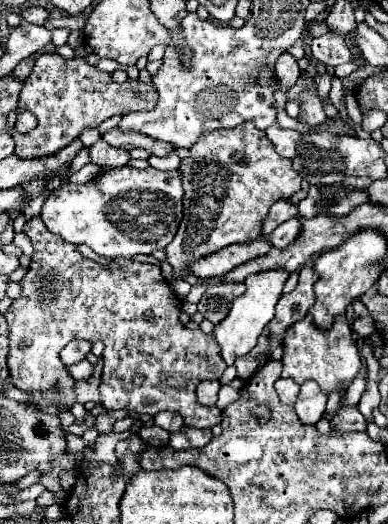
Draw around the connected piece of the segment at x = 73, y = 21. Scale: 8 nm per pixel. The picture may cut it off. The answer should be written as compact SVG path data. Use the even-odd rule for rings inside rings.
M63 16L61 18L50 18L44 28L46 30L54 30L56 28L65 28L69 31L82 31L86 25L87 16Z

